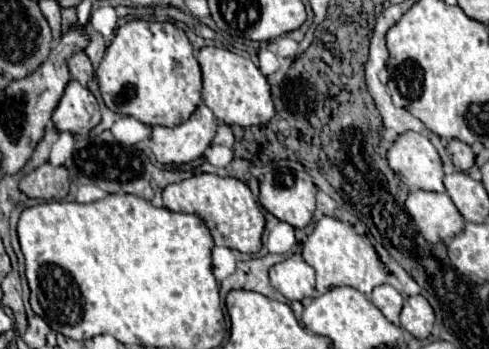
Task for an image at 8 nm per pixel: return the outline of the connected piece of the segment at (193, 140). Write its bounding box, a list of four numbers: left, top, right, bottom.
[153,105,217,165]

